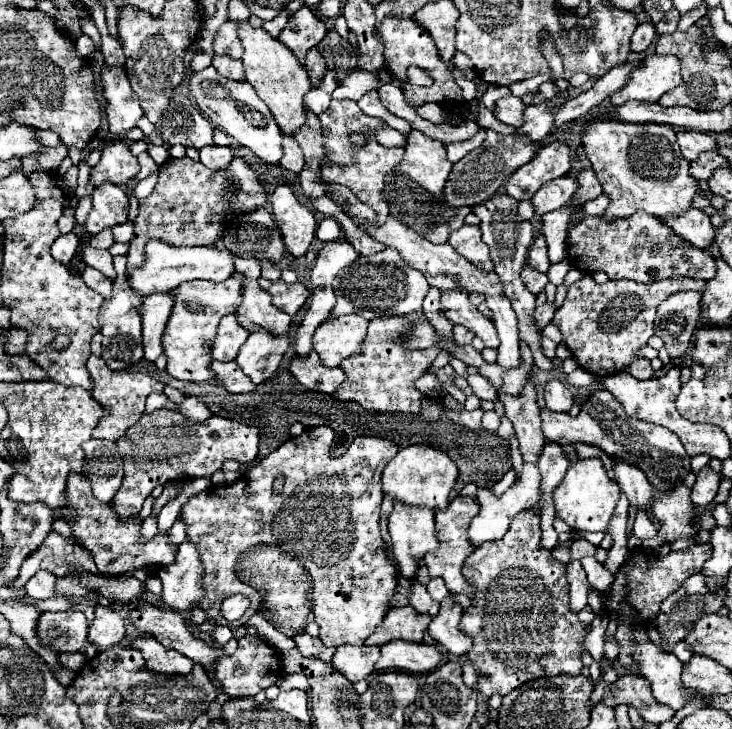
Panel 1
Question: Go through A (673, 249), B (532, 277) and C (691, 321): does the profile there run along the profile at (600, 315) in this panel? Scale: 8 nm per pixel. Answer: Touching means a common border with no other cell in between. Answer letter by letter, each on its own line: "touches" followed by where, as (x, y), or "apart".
A: touches (659, 280)
B: apart
C: touches (665, 300)

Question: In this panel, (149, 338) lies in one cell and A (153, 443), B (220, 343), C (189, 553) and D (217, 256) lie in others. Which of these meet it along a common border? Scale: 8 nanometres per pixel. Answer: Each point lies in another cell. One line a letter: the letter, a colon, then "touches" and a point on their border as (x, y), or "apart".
A: apart
B: apart
C: apart
D: touches (156, 292)

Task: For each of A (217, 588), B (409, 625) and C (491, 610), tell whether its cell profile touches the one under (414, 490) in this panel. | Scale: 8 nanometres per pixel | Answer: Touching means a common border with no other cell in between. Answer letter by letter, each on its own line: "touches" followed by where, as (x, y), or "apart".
A: touches (383, 471)
B: apart
C: apart

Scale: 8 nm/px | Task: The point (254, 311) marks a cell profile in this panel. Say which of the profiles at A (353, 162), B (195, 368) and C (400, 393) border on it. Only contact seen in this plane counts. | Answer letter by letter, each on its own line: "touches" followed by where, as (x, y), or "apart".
A: apart
B: touches (242, 290)
C: apart

